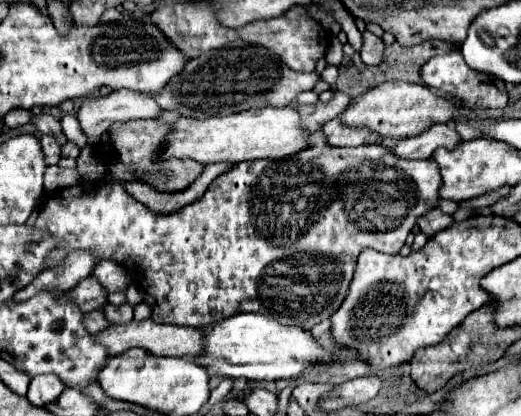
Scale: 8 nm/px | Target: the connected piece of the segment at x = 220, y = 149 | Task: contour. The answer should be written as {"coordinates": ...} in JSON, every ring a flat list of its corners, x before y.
{"coordinates":[[264,106,230,116,212,116,206,120,180,118,172,124,172,132,166,138,164,158,192,158,202,164,214,162,244,162,256,158,286,158,308,148,308,130,300,124,300,112,296,106]]}

